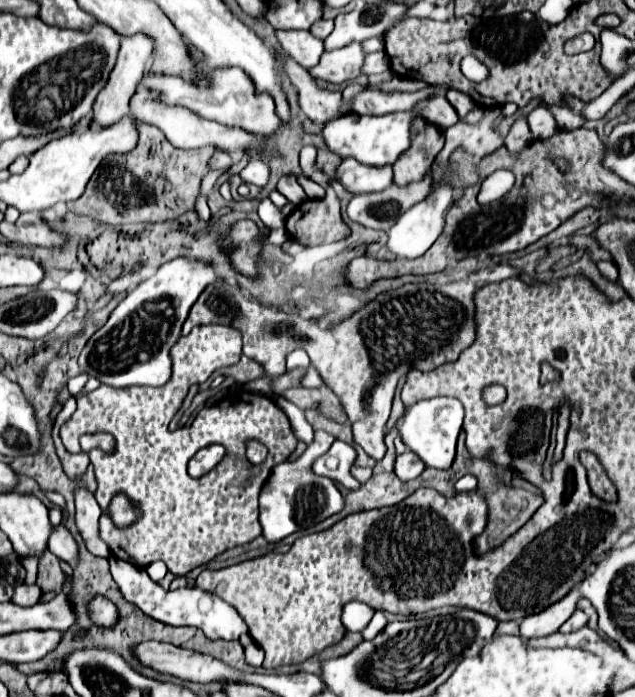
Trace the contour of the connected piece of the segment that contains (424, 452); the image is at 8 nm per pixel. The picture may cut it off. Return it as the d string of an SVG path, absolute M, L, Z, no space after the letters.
M433 397L417 401L405 411L403 419L397 423L405 445L409 445L409 449L415 451L425 461L427 467L435 469L451 467L455 459L455 447L461 425L463 425L463 405L455 397Z

